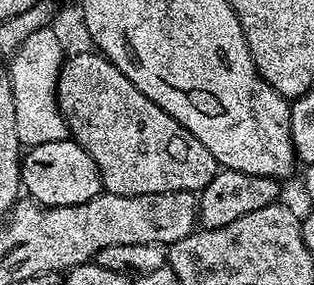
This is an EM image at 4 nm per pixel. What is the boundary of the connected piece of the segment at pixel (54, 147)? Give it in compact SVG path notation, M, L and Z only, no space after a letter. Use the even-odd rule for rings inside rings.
M70 137L36 147L27 147L21 159L19 177L22 190L26 194L28 191L31 194L28 196L40 207L81 205L103 191L101 173L93 157L89 157L89 153L85 153L85 149L81 149L81 145Z

